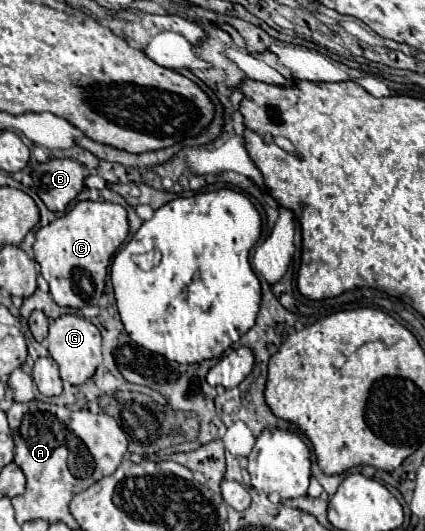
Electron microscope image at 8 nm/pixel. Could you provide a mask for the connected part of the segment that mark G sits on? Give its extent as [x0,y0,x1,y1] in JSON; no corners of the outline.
[48,314,102,386]

